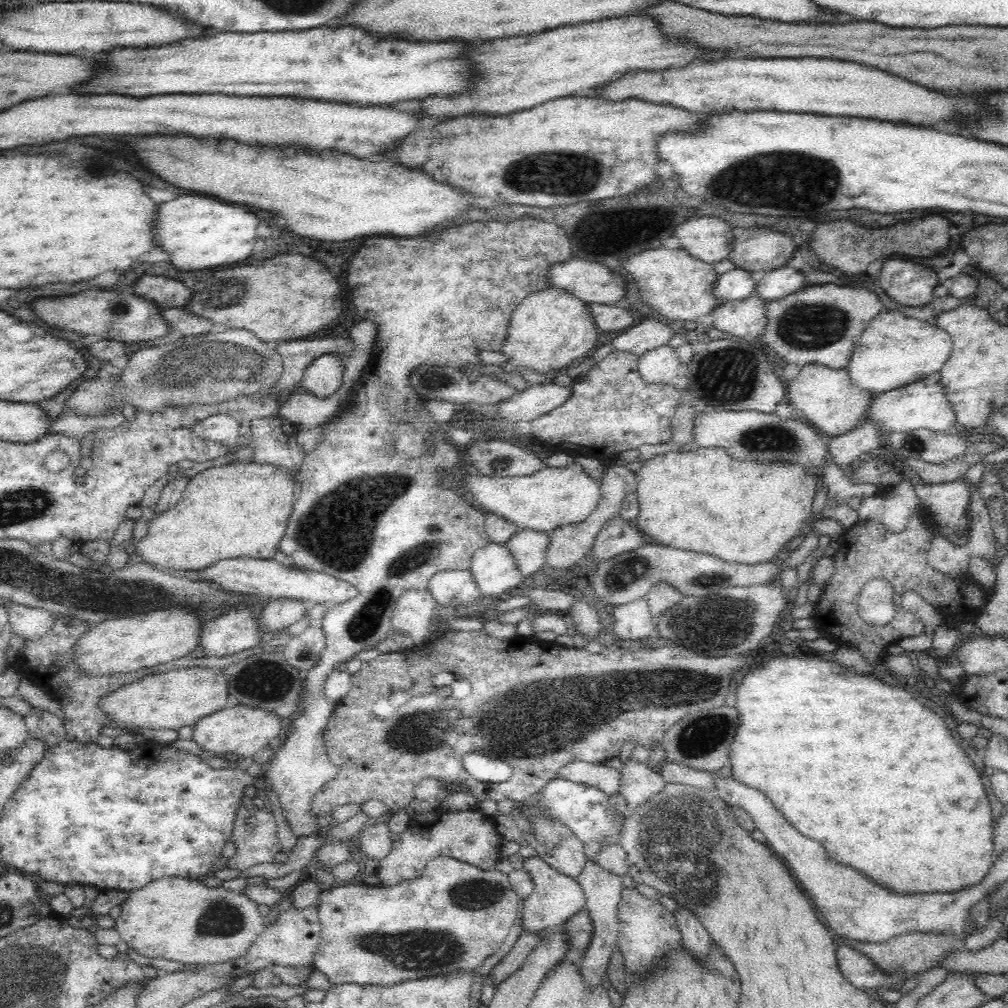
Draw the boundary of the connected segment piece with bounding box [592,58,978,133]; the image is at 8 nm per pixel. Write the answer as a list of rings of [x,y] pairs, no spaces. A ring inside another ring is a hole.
[[[722,58],[722,60],[694,60],[680,68],[668,68],[668,70],[632,70],[624,76],[620,76],[614,82],[608,82],[604,86],[598,86],[592,90],[594,96],[608,100],[608,102],[620,102],[628,98],[648,100],[654,104],[670,104],[678,106],[688,112],[704,112],[704,114],[722,114],[730,110],[778,110],[778,112],[810,113],[837,117],[864,117],[881,121],[908,120],[910,124],[928,124],[936,128],[938,132],[954,133],[954,120],[958,114],[974,114],[978,110],[978,104],[974,100],[964,98],[952,98],[938,94],[934,90],[928,90],[924,86],[912,84],[908,80],[902,80],[898,76],[886,74],[876,68],[860,66],[854,62],[840,62],[840,60],[820,60],[820,58]]]

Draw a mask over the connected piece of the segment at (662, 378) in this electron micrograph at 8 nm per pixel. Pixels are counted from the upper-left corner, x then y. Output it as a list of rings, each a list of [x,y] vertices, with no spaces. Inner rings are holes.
[[[669,345],[657,346],[639,355],[638,373],[648,383],[672,382],[682,371],[682,364],[675,348]]]

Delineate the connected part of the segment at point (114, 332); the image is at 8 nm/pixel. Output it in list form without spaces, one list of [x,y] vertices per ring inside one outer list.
[[[84,290],[64,298],[40,298],[34,302],[36,314],[52,328],[68,328],[78,334],[96,334],[94,338],[113,341],[140,342],[162,338],[170,334],[170,325],[164,321],[160,306],[136,293],[114,290]]]

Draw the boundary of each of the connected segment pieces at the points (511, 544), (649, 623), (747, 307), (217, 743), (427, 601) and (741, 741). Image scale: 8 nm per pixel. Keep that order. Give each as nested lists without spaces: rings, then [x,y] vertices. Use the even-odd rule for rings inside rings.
[[[526,529],[520,530],[513,538],[508,540],[507,546],[516,559],[516,565],[523,575],[523,579],[544,566],[550,542],[550,534]]]
[[[647,597],[611,607],[614,618],[613,632],[619,640],[629,640],[631,644],[643,642],[656,635],[657,624],[652,619]]]
[[[752,294],[742,300],[723,302],[713,312],[712,326],[734,336],[758,336],[768,325],[766,318],[767,302]]]
[[[246,705],[226,706],[196,722],[191,739],[201,746],[202,751],[210,752],[211,756],[234,753],[241,760],[252,757],[259,749],[268,746],[272,738],[282,735],[286,722],[276,711]]]
[[[406,590],[398,598],[392,616],[391,634],[410,635],[414,645],[421,645],[429,638],[429,626],[436,601],[427,590]]]
[[[791,656],[772,658],[764,661],[750,670],[741,684],[735,689],[736,702],[734,707],[740,713],[740,728],[730,745],[731,775],[740,783],[744,783],[755,790],[764,792],[776,809],[782,812],[792,826],[800,830],[800,834],[818,840],[826,852],[840,864],[848,864],[859,870],[876,884],[890,888],[896,894],[918,894],[918,892],[958,892],[962,888],[980,884],[984,876],[990,872],[995,863],[994,826],[992,809],[988,796],[982,785],[982,775],[974,767],[974,762],[962,747],[956,746],[950,729],[942,718],[928,710],[920,700],[915,698],[905,686],[890,686],[876,680],[872,674],[858,673],[854,669],[840,665],[835,661],[824,661],[818,657]]]

